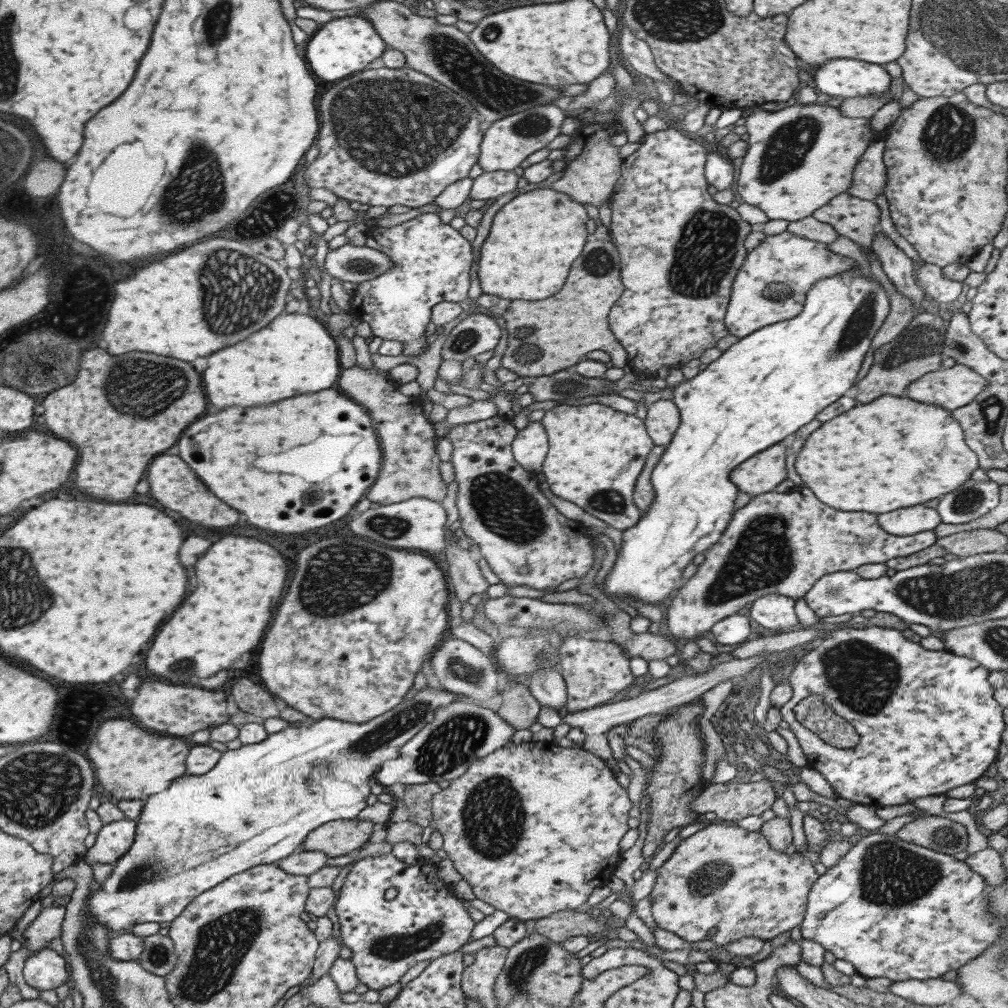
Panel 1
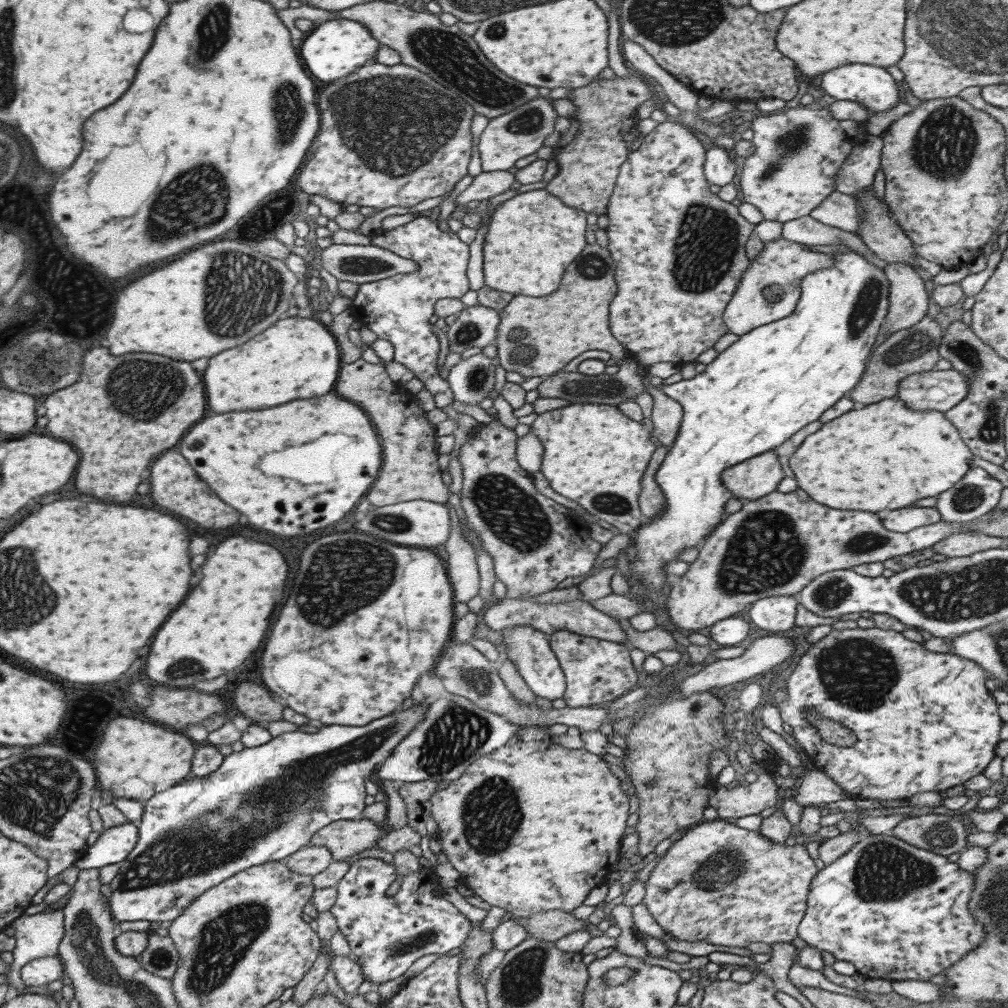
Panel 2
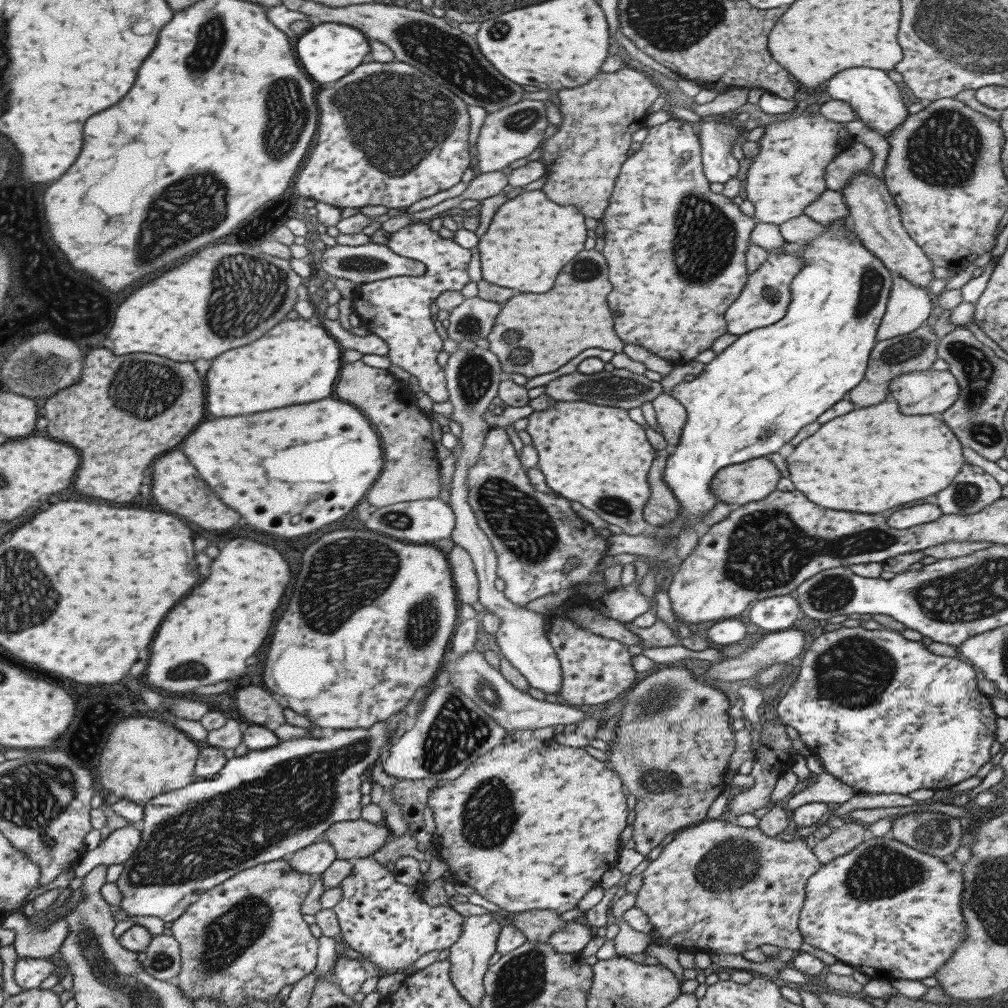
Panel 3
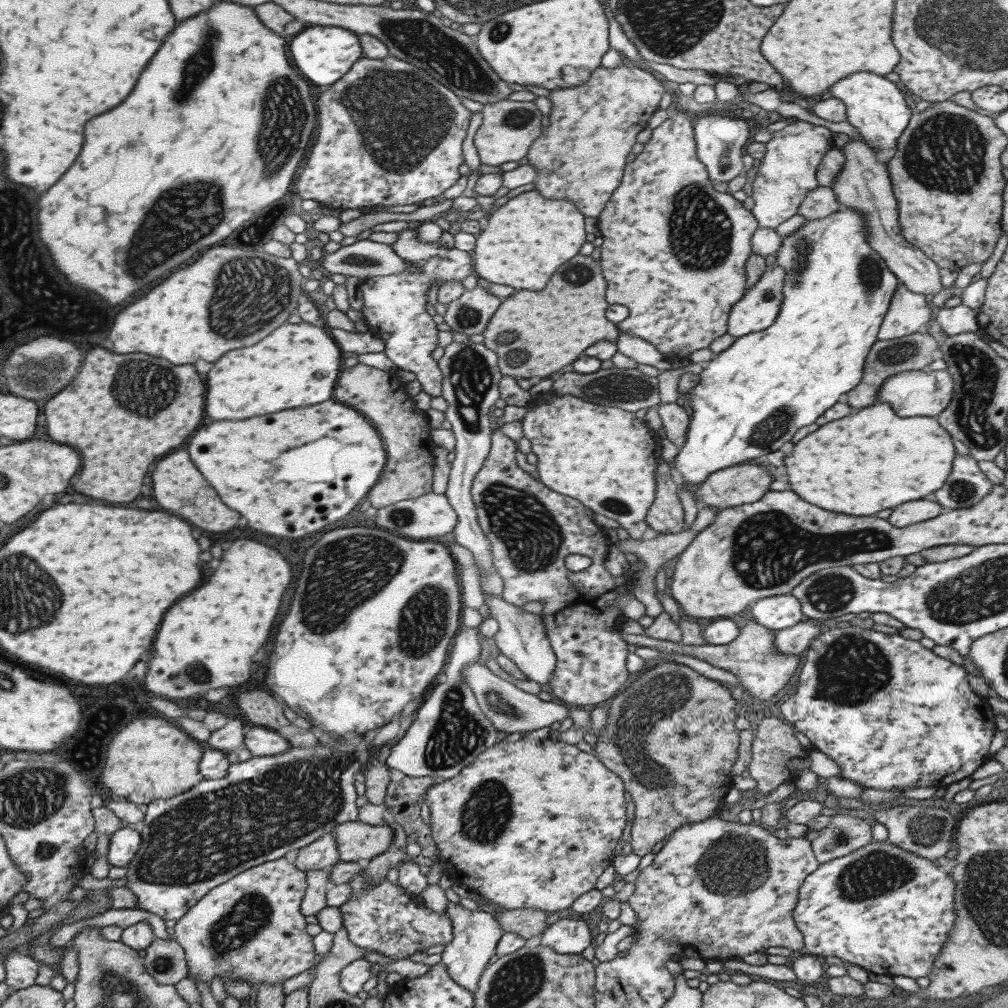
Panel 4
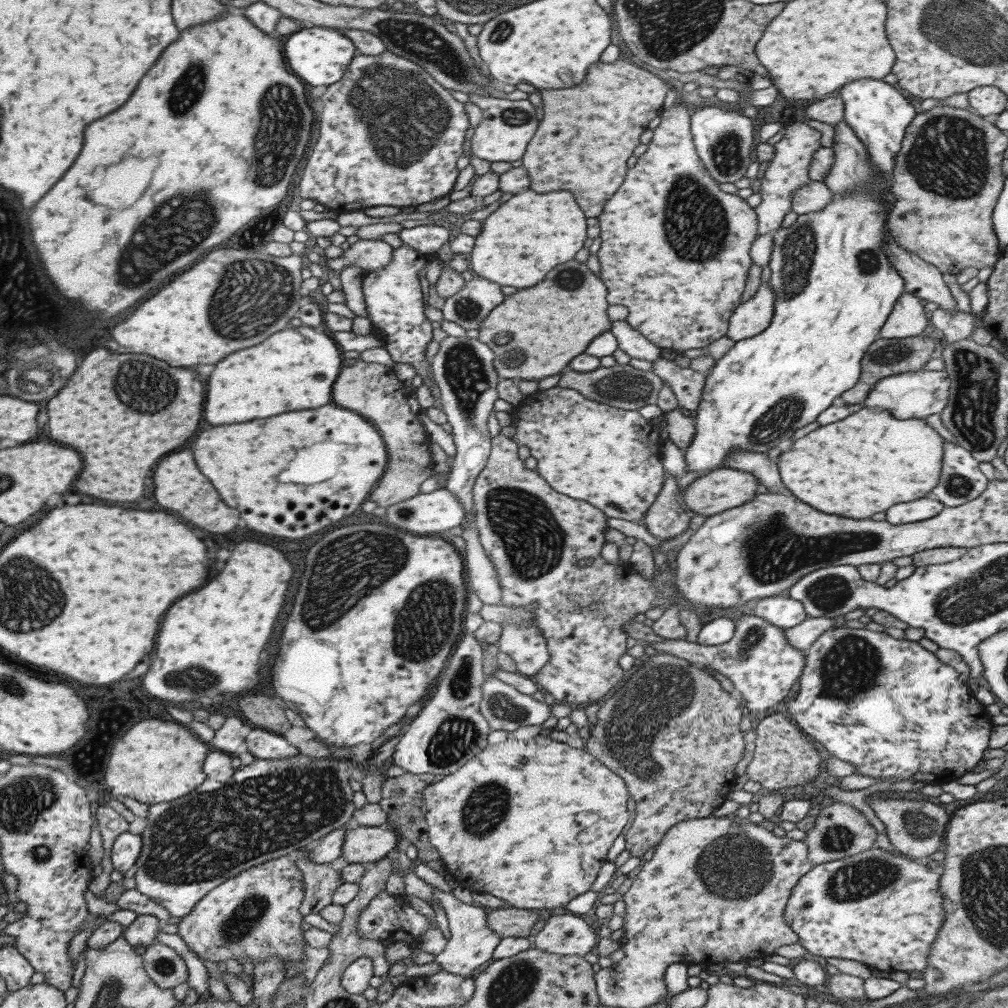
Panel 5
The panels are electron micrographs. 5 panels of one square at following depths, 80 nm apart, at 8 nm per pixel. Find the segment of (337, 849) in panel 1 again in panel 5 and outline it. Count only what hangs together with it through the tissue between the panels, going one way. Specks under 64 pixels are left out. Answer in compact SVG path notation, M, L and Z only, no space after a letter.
M379 827L346 828L340 856L349 864L377 863L395 849L399 841L394 831Z

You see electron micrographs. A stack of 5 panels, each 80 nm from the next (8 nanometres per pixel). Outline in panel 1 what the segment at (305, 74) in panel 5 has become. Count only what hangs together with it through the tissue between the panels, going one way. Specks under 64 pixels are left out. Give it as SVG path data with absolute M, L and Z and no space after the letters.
M345 16L335 18L318 26L317 32L311 36L311 40L305 46L305 58L309 64L309 70L327 82L341 80L351 72L363 70L371 60L375 60L383 50L385 44L379 40L379 36L373 32L373 26L369 21L360 16Z

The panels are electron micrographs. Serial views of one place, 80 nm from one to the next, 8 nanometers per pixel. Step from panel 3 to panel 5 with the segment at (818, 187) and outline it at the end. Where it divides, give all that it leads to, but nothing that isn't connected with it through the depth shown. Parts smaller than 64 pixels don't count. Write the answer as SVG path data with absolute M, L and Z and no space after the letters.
M797 121L785 125L784 134L781 139L773 145L773 159L769 159L769 166L763 172L759 184L760 203L753 208L755 211L758 227L757 234L772 232L780 227L783 215L791 211L790 196L792 192L801 185L807 184L808 166L813 158L813 152L819 144L819 131L809 127L806 122Z

